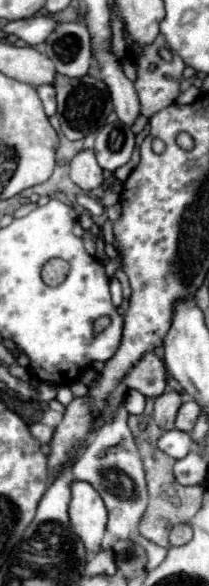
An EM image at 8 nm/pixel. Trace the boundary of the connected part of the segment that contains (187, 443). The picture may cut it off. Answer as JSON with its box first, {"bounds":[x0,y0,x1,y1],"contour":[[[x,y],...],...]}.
{"bounds":[157,430,191,460],"contour":[[[167,430],[157,440],[157,446],[167,456],[179,460],[179,458],[185,458],[185,454],[189,454],[191,450],[191,436],[181,430]]]}

